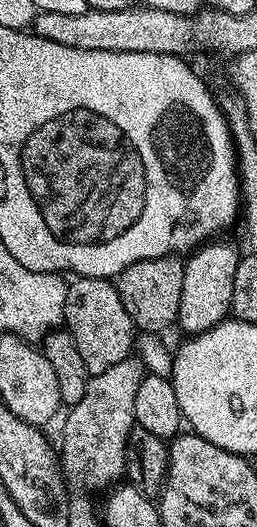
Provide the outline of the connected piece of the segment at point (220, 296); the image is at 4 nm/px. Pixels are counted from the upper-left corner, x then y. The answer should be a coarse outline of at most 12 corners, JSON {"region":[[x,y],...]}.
{"region":[[223,240],[186,258],[184,334],[228,320],[241,253]]}

